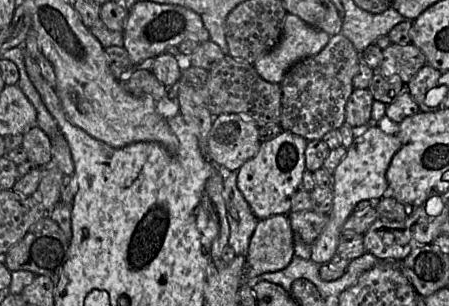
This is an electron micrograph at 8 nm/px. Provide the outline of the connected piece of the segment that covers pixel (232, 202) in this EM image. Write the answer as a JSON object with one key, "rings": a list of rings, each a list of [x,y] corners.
{"rings":[[[235,170],[225,177],[223,197],[230,226],[229,246],[236,256],[246,257],[259,220],[237,186],[238,174],[239,170]]]}

